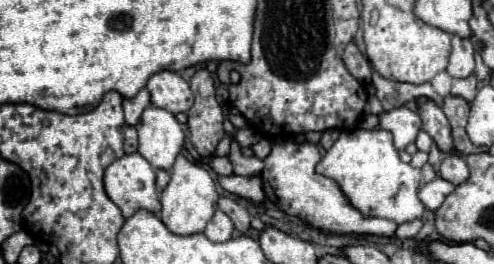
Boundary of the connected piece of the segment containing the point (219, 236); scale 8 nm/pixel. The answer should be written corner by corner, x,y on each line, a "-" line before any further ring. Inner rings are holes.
216,211
214,217
210,219
210,223
206,225
204,235
206,235
210,241
220,243
220,241
232,239
232,231
234,231
234,225
232,225
230,217
228,217
226,213
222,213
222,211

